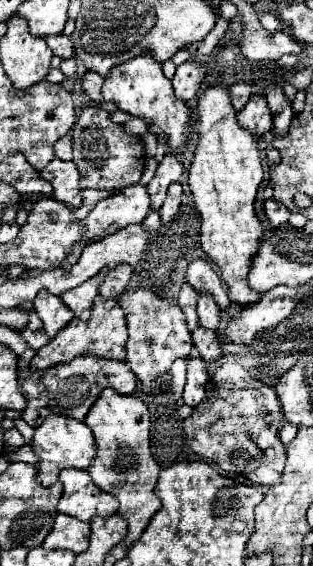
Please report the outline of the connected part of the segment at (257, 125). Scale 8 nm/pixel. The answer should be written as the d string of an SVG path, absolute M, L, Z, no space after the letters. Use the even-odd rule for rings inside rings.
M259 93L251 95L247 105L237 113L237 119L245 129L249 129L259 139L263 133L267 133L273 127L273 117L267 97Z

